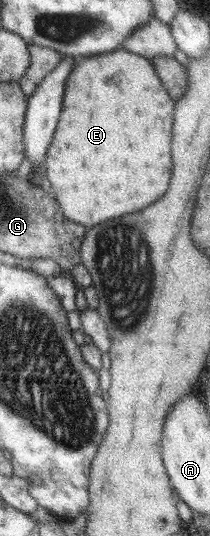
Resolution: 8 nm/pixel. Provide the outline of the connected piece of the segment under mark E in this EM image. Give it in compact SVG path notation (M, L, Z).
M123 48L115 49L107 53L80 57L76 64L72 66L71 72L69 72L65 79L62 97L61 112L58 116L56 129L49 143L43 166L47 168L45 170L45 178L51 182L53 196L57 200L57 205L61 206L60 210L62 214L65 214L64 218L66 221L75 222L83 227L95 226L95 224L99 224L103 220L117 218L117 216L123 216L123 214L141 210L141 208L153 204L157 198L161 198L165 194L167 184L169 184L169 176L171 176L169 146L171 146L171 124L173 124L174 100L163 88L150 60Z

